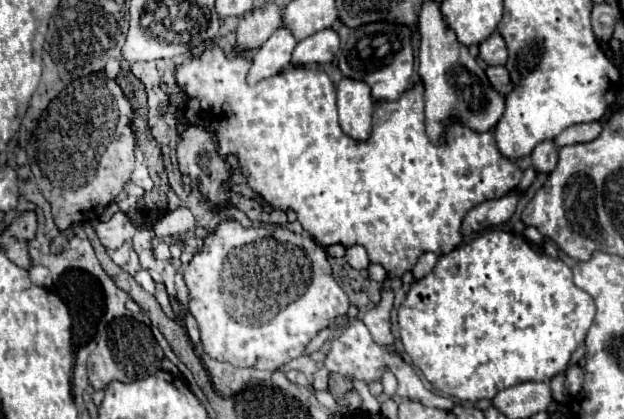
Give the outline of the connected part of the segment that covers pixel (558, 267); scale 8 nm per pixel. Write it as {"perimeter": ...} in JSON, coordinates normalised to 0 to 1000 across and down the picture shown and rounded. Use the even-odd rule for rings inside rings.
{"perimeter":[[[776,551],[760,575],[708,609],[699,637],[657,685],[647,728],[638,737],[638,776],[647,838],[696,928],[763,962],[840,909],[881,914],[891,890],[907,881],[926,823],[936,819],[952,752],[952,714],[917,675],[917,647],[907,628],[849,589],[837,561]]]}

